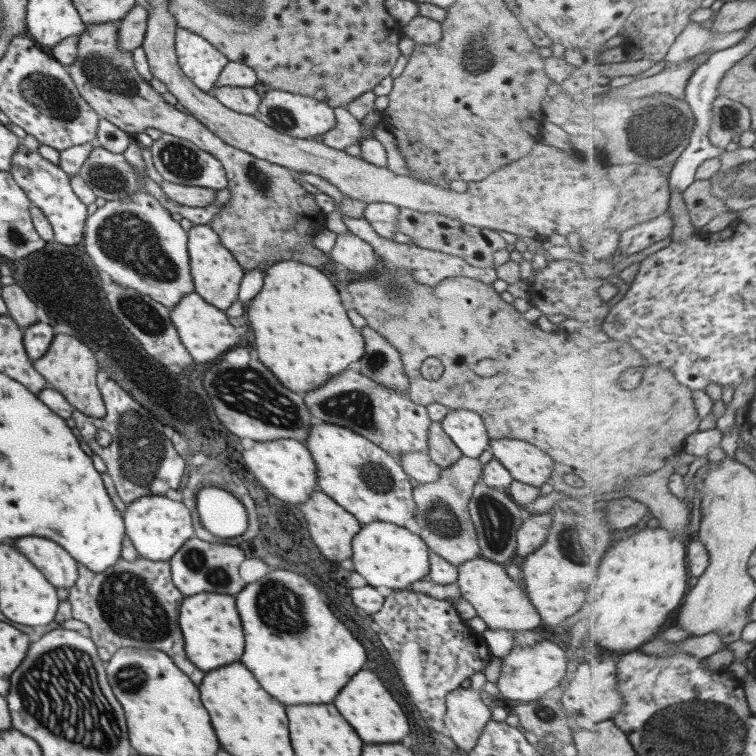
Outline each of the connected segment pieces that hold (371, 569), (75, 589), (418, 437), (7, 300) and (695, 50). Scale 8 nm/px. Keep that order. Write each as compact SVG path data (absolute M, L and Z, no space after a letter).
M373 521L369 524L360 525L360 529L353 535L350 540L351 560L355 572L360 574L367 585L377 590L385 587L388 589L404 590L405 587L411 586L414 582L421 580L428 573L428 556L429 548L417 534L411 533L405 527L396 524Z
M139 555L132 561L128 561L123 560L120 556L113 566L98 573L91 572L83 564L77 563L77 578L67 592L67 600L71 606L71 618L87 625L85 633L87 636L91 636L91 640L95 642L101 660L109 660L113 652L123 647L161 650L161 652L167 653L167 656L171 656L173 664L183 674L187 674L193 684L201 682L204 672L197 670L197 667L193 666L183 654L183 640L181 640L181 632L177 626L177 608L184 597L173 586L168 561L153 562Z
M345 369L331 376L327 384L303 394L303 402L310 416L360 434L395 459L403 453L425 451L427 448L430 420L426 407L413 403L405 392L385 388L359 374L359 371Z
M12 283L9 286L2 286L1 296L3 296L7 315L13 319L19 330L23 331L27 326L35 324L35 322L42 318L35 304L29 300L29 295L25 294L17 284Z
M691 22L683 34L671 45L671 50L665 58L666 66L678 65L693 56L707 53L712 54L739 44L747 38L749 28L728 33L716 33L703 23Z

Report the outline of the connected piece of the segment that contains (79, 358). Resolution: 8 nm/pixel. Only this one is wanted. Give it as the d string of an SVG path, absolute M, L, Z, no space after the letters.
M55 334L43 356L32 362L33 368L45 379L47 386L55 389L75 412L88 417L101 418L105 414L98 387L95 385L97 362L91 350L80 339L67 334Z

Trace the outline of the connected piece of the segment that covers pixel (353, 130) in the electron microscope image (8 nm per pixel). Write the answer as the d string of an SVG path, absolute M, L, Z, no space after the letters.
M345 107L333 109L335 126L323 134L321 142L335 150L343 151L350 144L357 143L360 137L360 122L351 116Z

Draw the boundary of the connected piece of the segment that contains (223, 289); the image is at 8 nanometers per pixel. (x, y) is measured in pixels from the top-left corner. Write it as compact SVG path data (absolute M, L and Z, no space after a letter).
M192 225L186 231L186 249L189 258L189 269L191 269L191 281L194 292L215 308L223 312L238 298L239 281L243 277L243 268L235 261L234 256L219 240L217 233L207 225Z

